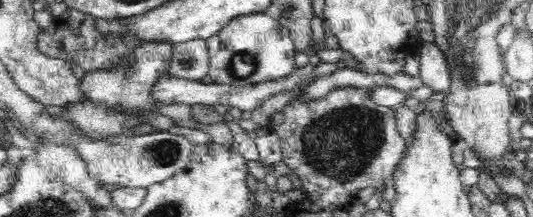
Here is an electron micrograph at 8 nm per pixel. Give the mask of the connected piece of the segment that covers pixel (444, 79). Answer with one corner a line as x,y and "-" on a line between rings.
421,40
415,51
420,57
421,81
433,91
446,93
452,83
452,74
438,42

